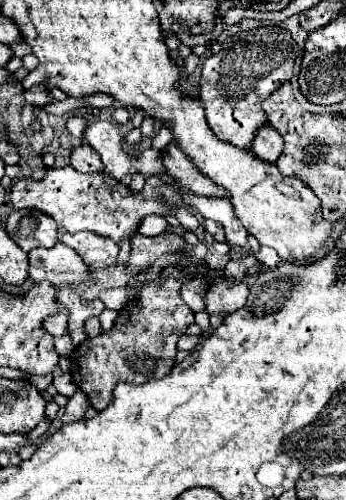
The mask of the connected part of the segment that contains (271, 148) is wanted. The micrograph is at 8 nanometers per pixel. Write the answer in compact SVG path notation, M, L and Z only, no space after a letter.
M264 124L264 128L260 128L260 132L256 132L256 140L252 142L252 152L274 164L280 156L280 150L282 150L282 136L280 132L276 132L276 128L272 128L270 124Z

